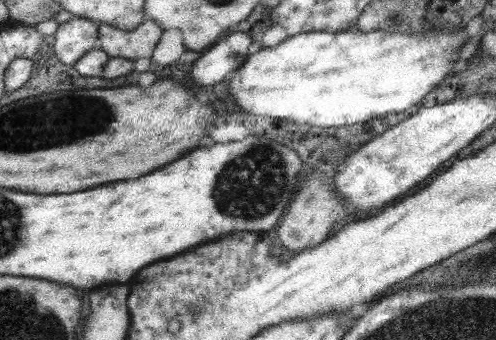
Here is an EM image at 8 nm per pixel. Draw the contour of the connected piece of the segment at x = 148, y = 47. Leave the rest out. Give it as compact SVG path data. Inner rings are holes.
M146 18L136 30L131 31L123 31L109 24L99 23L97 47L109 58L122 57L131 61L142 57L150 59L159 37L161 37L161 27Z

